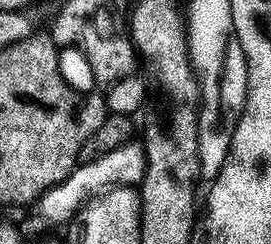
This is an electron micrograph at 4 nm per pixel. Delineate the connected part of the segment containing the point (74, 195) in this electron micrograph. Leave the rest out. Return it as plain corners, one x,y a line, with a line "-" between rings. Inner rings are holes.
131,140
120,148
112,148
112,152
107,152
105,156
83,162
75,166
63,182
42,193
36,203
38,214
46,222
66,222
73,214
75,217
91,198
115,186
137,187
146,171
147,161
145,145
141,141

